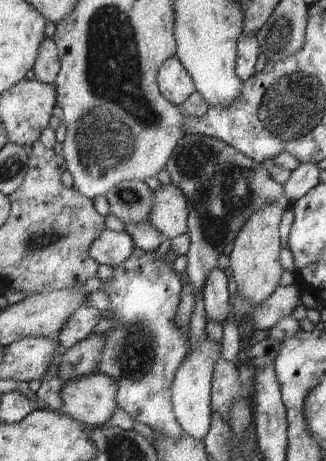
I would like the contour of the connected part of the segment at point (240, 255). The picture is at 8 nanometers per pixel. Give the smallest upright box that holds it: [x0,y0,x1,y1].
[229,203,284,307]

